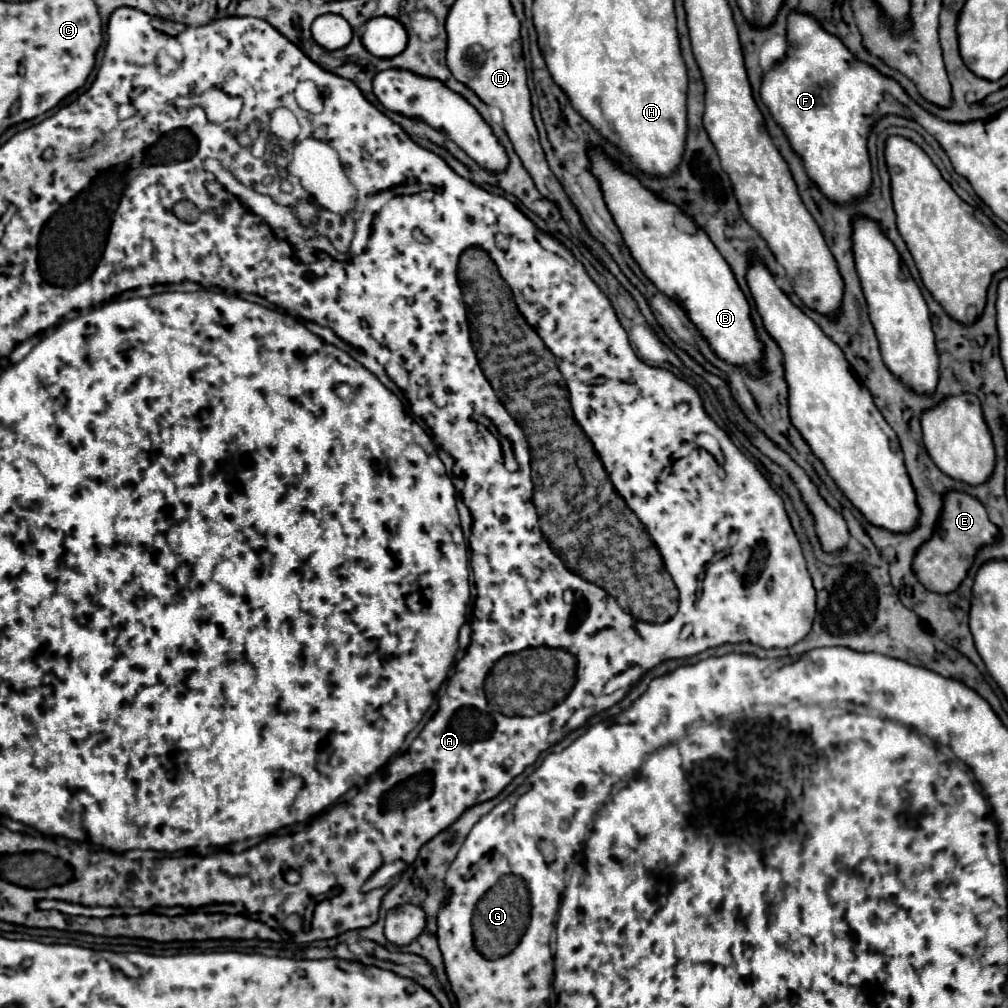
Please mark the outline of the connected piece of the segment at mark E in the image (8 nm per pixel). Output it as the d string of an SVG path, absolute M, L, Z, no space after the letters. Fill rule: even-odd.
M952 490L944 498L940 528L934 532L934 536L928 542L922 544L922 548L918 550L912 562L914 574L928 590L938 594L948 594L956 590L960 582L966 578L978 550L988 544L994 544L998 538L1000 538L1000 528L988 520L986 508L976 498Z

